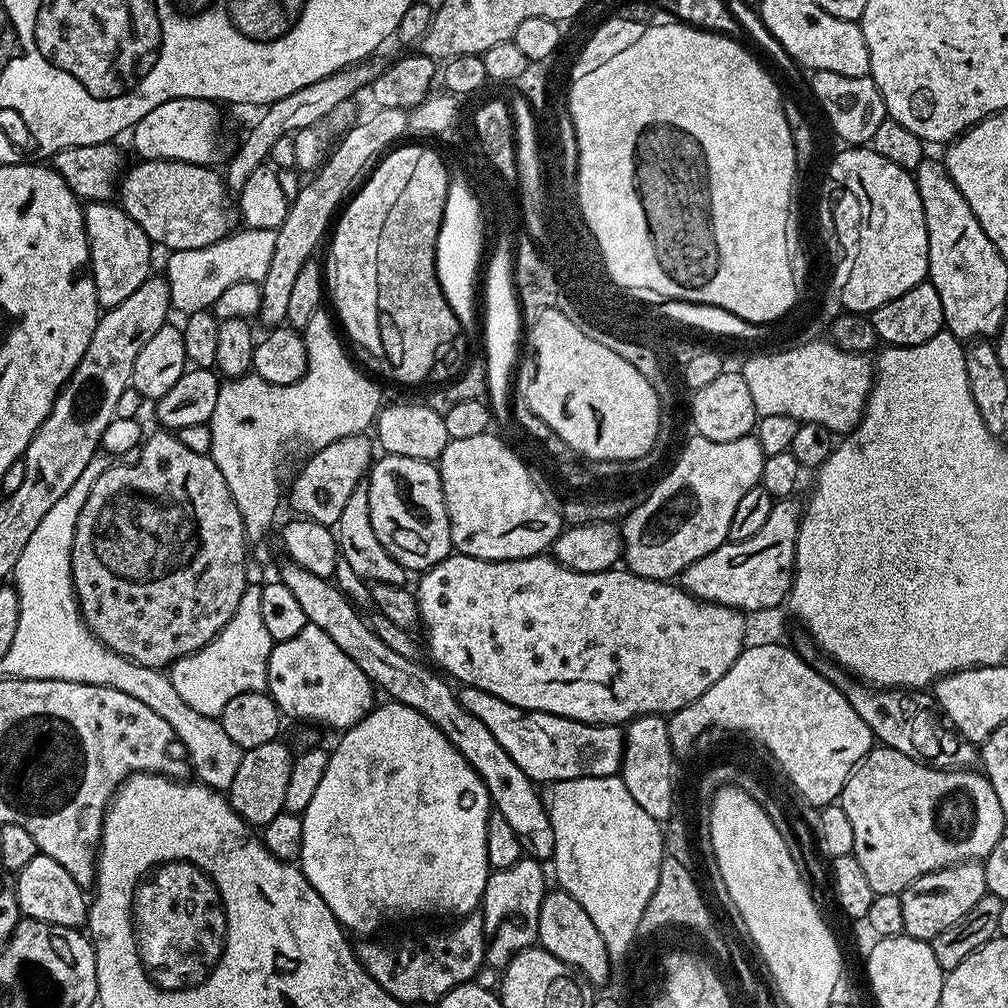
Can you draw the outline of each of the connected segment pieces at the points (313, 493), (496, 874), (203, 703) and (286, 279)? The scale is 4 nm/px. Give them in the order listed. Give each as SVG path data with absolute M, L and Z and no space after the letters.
M364 434L338 438L338 442L330 442L330 446L318 449L307 457L304 469L296 476L292 484L292 504L301 517L319 524L335 526L342 515L350 494L367 477L373 463L373 441Z
M522 858L514 866L489 871L482 915L484 918L484 958L490 969L502 970L519 952L537 943L538 910L546 891L541 861Z
M245 587L242 602L238 602L238 610L234 610L234 618L230 618L230 622L226 622L226 626L220 633L206 646L202 646L198 651L191 652L188 656L171 664L172 690L178 694L178 698L182 698L182 702L186 702L186 706L190 706L190 710L203 716L218 718L222 714L226 702L230 702L230 698L234 698L238 694L263 692L267 689L268 659L272 653L273 643L265 624L262 623L262 587Z
M405 109L372 110L368 117L358 119L341 135L345 136L337 142L336 149L332 148L323 163L316 168L313 180L309 184L301 183L300 193L289 203L282 226L275 229L274 254L270 254L270 266L258 284L261 292L258 320L265 324L265 329L271 330L287 321L286 310L290 306L290 293L294 282L298 279L302 266L306 266L306 262L310 262L317 255L316 247L323 242L328 223L330 228L345 201L363 185L381 157L399 141L396 139L404 131L409 131L409 128L410 116Z

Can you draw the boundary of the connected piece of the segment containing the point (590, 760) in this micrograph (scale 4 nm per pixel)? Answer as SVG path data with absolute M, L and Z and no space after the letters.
M467 686L459 689L458 699L466 711L490 730L498 745L533 782L547 786L558 780L577 780L583 776L614 776L620 771L624 732L615 724L587 724L549 712L519 708L486 690Z

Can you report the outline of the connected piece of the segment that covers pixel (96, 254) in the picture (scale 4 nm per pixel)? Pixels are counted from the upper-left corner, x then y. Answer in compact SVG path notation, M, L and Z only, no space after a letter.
M92 202L84 208L84 225L88 235L88 249L92 259L90 271L94 278L96 297L101 309L107 310L126 302L142 282L146 282L152 268L154 245L148 235L138 226L119 203Z

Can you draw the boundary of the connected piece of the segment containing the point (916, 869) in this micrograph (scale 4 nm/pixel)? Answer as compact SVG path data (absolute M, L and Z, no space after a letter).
M883 746L873 747L872 751L857 764L852 777L840 791L839 804L850 818L854 830L852 851L862 862L866 878L878 896L899 894L910 882L939 868L949 868L964 864L968 860L983 861L984 857L998 846L1006 834L1006 817L994 794L994 786L983 771L972 768L932 768L929 764L919 764L898 750Z

